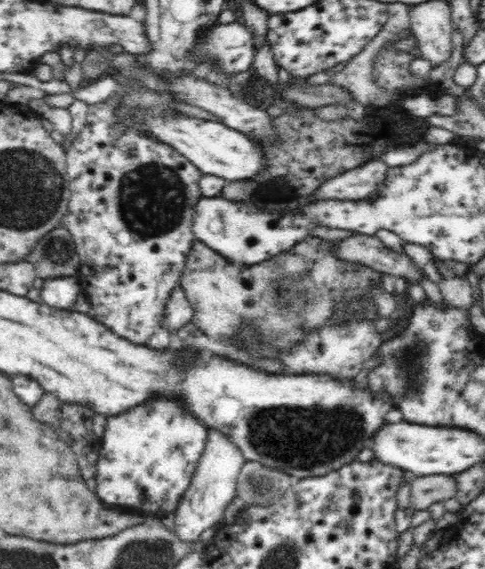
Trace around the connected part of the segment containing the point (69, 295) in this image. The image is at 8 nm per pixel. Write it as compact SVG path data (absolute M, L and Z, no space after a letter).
M59 276L59 278L44 279L41 298L49 307L69 309L83 292L77 276Z

